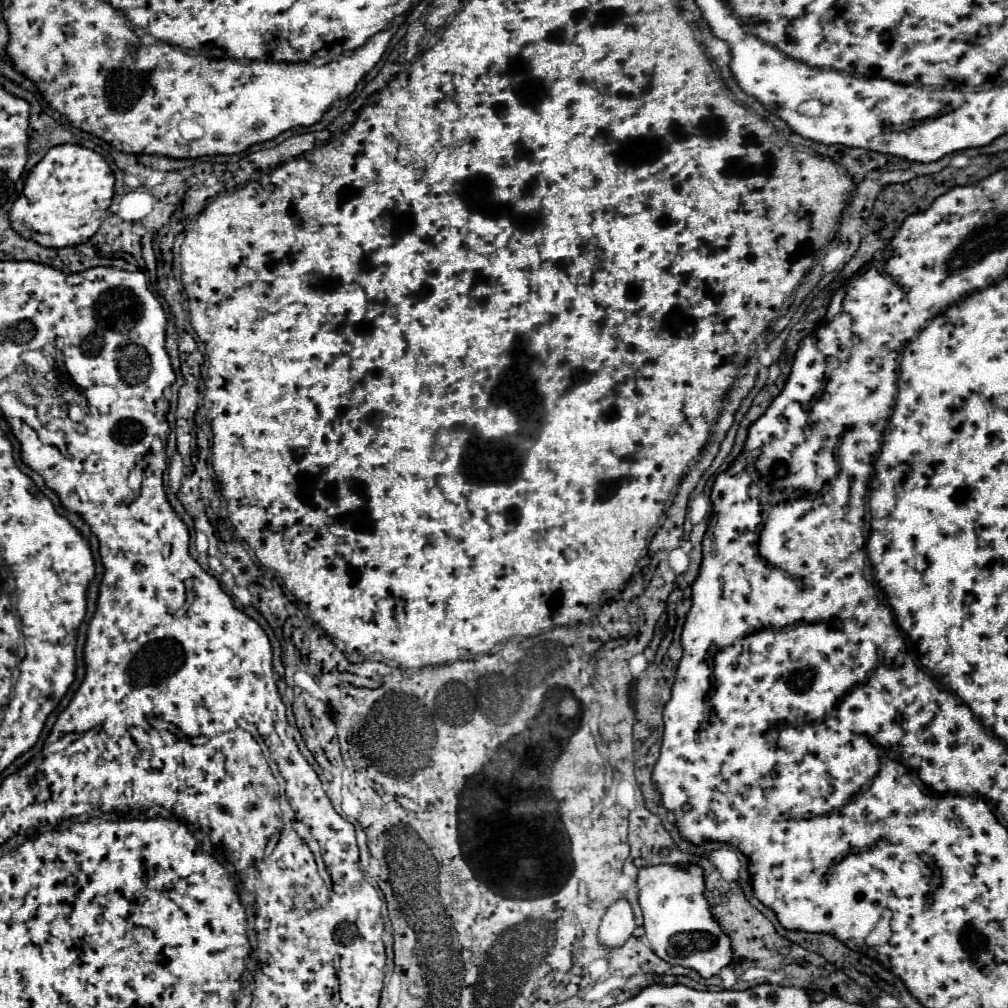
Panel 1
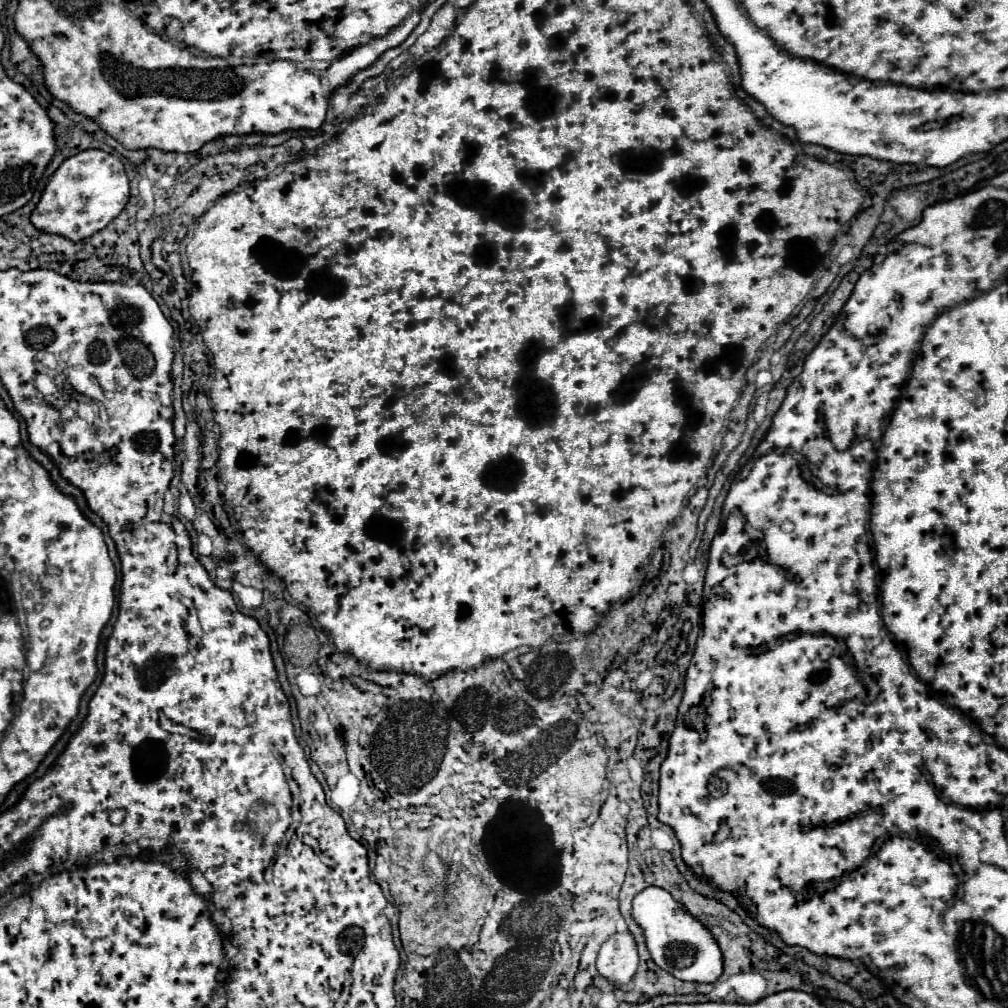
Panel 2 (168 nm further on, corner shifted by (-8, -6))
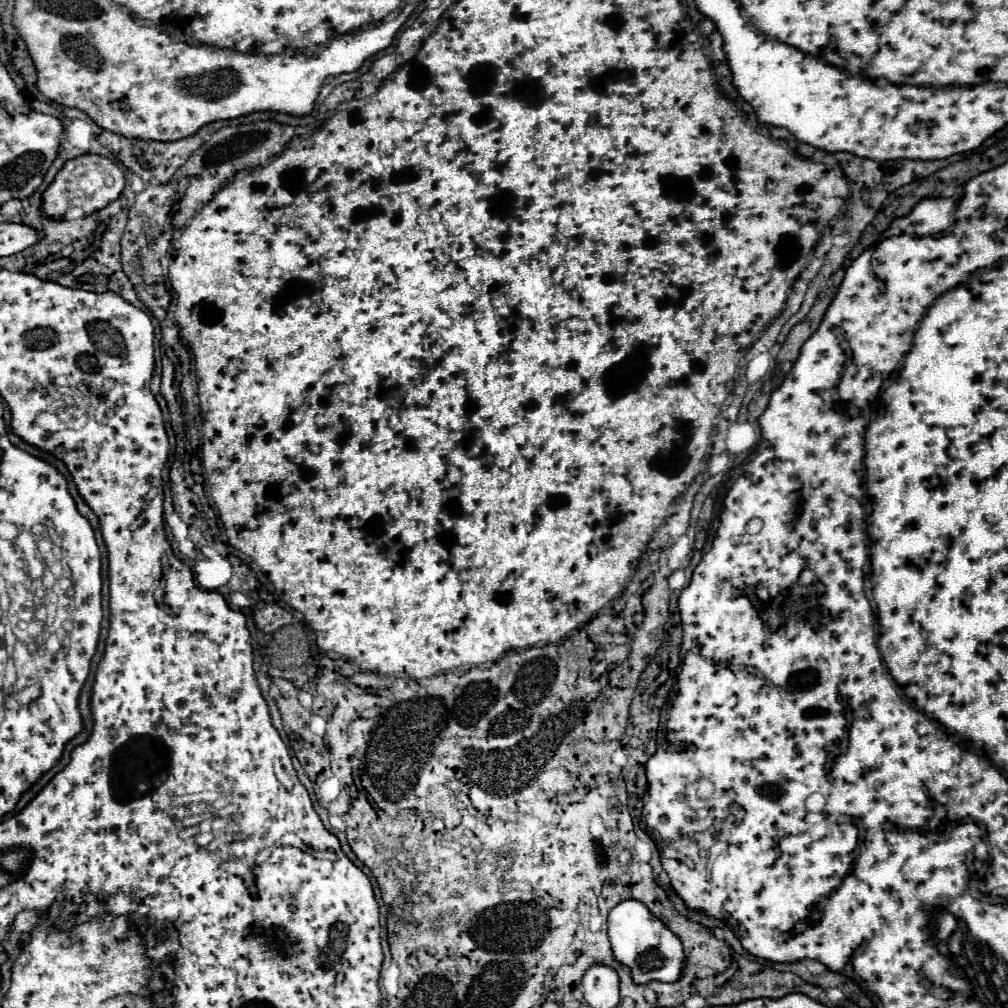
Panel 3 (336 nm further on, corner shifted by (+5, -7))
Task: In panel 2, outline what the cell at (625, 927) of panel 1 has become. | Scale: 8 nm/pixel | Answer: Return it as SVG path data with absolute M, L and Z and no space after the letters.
M631 932L613 934L599 950L597 970L615 988L625 990L637 972L637 952Z

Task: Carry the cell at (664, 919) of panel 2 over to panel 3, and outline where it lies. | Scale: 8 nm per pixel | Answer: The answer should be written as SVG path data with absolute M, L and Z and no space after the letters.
M624 899L620 901L608 915L608 933L614 957L630 967L634 983L648 983L648 981L678 981L682 977L682 969L686 965L686 953L682 941L666 929L658 917L642 905L638 899Z

